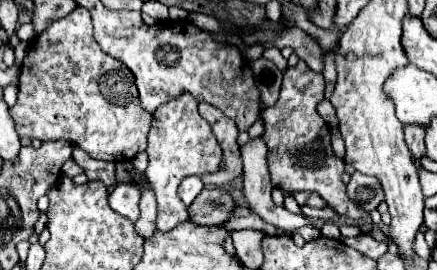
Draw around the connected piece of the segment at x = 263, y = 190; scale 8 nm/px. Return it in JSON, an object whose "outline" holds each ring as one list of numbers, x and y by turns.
{"outline":[[258,136,244,144,242,148,244,158,244,196,250,204,250,210,262,216,262,220,274,226,294,232,298,228,312,224,302,214,292,214,284,206,276,206,270,198,272,182,268,172,268,146,264,136]]}

